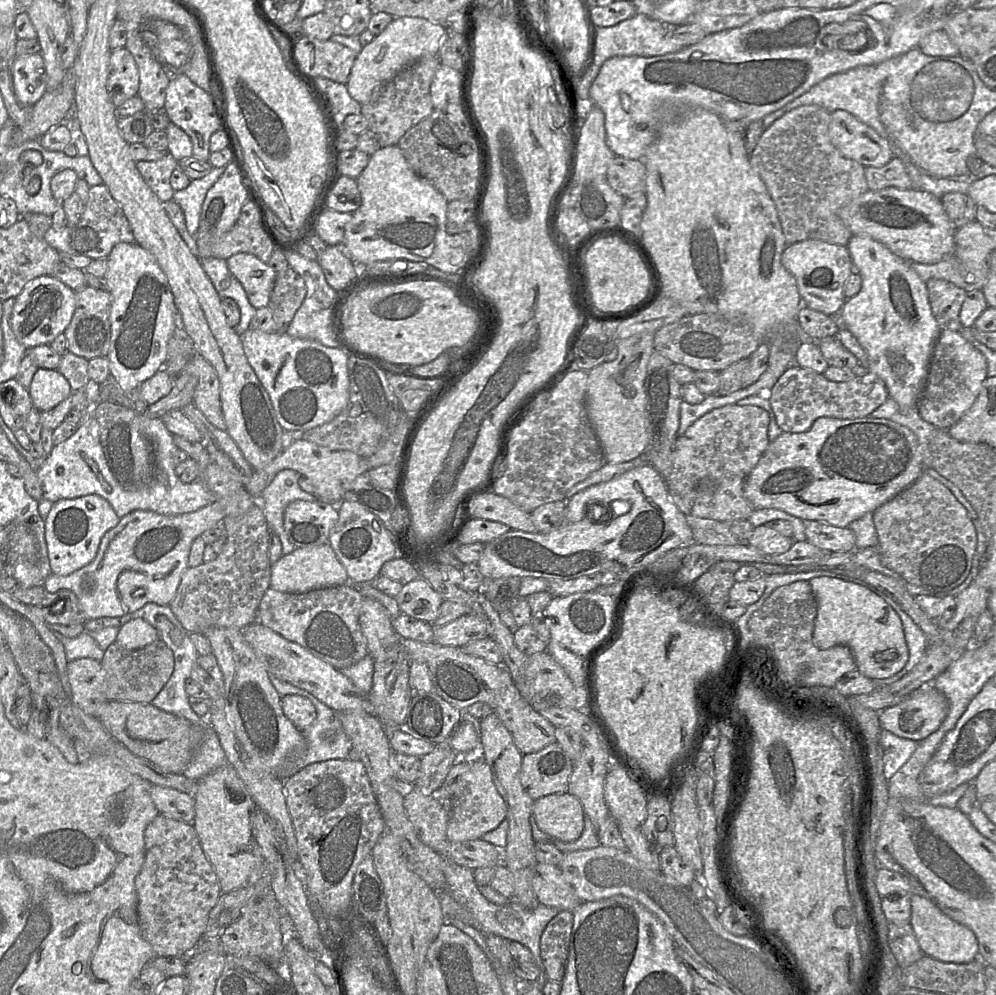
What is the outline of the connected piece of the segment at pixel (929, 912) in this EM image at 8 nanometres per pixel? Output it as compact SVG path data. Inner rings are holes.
M910 894L910 924L925 955L943 962L968 963L979 958L979 944L974 932L948 915L924 896Z

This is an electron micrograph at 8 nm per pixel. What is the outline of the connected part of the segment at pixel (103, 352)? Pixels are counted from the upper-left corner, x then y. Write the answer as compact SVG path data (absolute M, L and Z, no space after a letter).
M86 285L75 290L76 307L71 322L64 331L68 342L68 352L90 360L106 357L110 346L110 303L109 291L95 289Z

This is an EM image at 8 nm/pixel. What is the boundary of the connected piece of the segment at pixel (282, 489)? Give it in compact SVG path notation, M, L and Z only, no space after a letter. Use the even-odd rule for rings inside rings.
M283 469L277 473L273 481L263 490L258 498L270 530L276 535L282 545L282 554L287 555L296 548L289 541L284 530L283 516L286 507L295 500L320 501L320 496L314 496L303 491L298 480L301 475L292 469Z

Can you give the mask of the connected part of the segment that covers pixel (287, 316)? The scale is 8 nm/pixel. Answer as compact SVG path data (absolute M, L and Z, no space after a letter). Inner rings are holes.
M289 266L277 273L268 303L277 326L274 333L286 333L305 296L305 282L294 269Z

